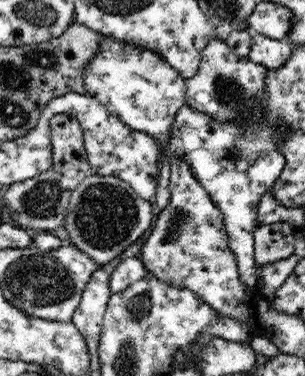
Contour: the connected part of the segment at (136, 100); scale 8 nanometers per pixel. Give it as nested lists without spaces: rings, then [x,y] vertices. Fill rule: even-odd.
[[[102,35],[102,46],[84,70],[85,94],[103,104],[108,112],[130,128],[150,135],[157,144],[168,142],[179,108],[186,105],[185,78],[160,55],[148,48]]]

